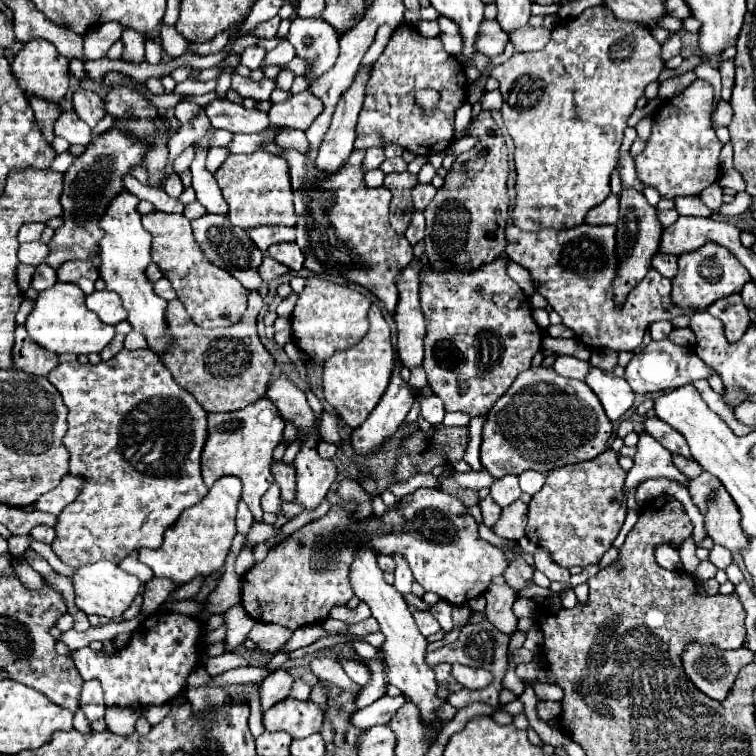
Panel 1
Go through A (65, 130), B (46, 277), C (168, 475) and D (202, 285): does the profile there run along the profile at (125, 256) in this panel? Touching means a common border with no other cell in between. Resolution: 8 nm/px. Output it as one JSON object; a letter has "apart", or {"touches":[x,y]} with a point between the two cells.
{"A":"apart","B":"apart","C":{"touches":[153,351]},"D":{"touches":[150,237]}}

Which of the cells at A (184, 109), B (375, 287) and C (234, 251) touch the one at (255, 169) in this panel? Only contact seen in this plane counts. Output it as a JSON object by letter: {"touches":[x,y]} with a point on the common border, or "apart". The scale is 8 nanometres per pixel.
{"A":"apart","B":{"touches":[289,180]},"C":{"touches":[236,225]}}

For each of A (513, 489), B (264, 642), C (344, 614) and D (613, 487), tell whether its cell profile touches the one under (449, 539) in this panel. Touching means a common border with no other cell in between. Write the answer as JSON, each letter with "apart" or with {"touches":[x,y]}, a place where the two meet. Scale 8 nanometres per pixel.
{"A":"apart","B":{"touches":[275,623]},"C":{"touches":[333,607]},"D":"apart"}

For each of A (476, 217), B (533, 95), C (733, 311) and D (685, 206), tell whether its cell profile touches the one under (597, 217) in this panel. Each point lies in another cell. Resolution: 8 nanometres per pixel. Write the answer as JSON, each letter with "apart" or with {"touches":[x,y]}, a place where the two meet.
{"A":"apart","B":{"touches":[594,207]},"C":"apart","D":"apart"}

